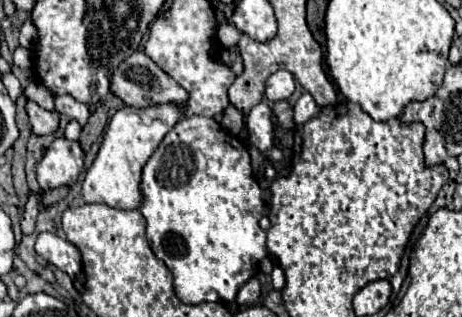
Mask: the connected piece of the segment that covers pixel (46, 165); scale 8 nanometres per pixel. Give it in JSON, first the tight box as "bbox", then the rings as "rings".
{"bbox":[37,137,85,189],"rings":[[[65,137],[55,139],[45,151],[45,157],[37,163],[37,181],[41,189],[71,187],[83,167],[83,157],[85,153],[77,141],[67,141]]]}

